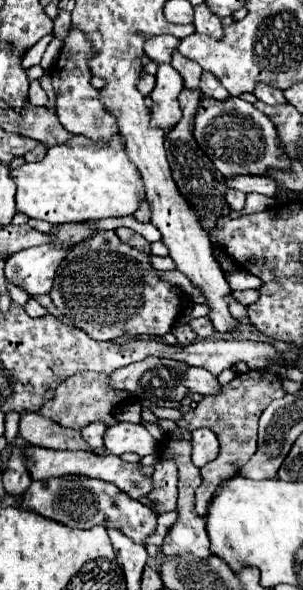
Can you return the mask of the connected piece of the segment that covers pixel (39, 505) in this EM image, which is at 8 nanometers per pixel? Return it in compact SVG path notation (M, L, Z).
M82 475L32 481L28 491L22 495L22 505L40 513L42 517L50 517L72 529L92 529L96 525L102 525L106 529L120 529L126 537L130 537L136 543L142 543L150 533L154 533L156 527L156 515L152 509L128 497L112 483Z

